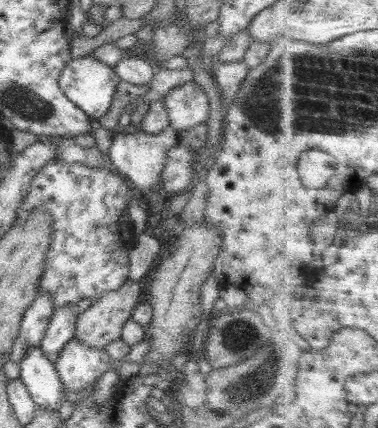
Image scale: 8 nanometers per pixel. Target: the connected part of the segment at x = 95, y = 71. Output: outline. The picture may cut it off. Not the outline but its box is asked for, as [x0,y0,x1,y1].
[58,56,121,120]

